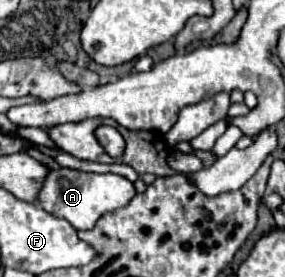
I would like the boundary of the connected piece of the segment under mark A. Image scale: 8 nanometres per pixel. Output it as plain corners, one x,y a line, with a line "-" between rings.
52,170
40,190
38,204
52,216
66,218
76,230
92,230
98,218
106,212
126,206
136,196
134,184
118,174
92,174
80,170

